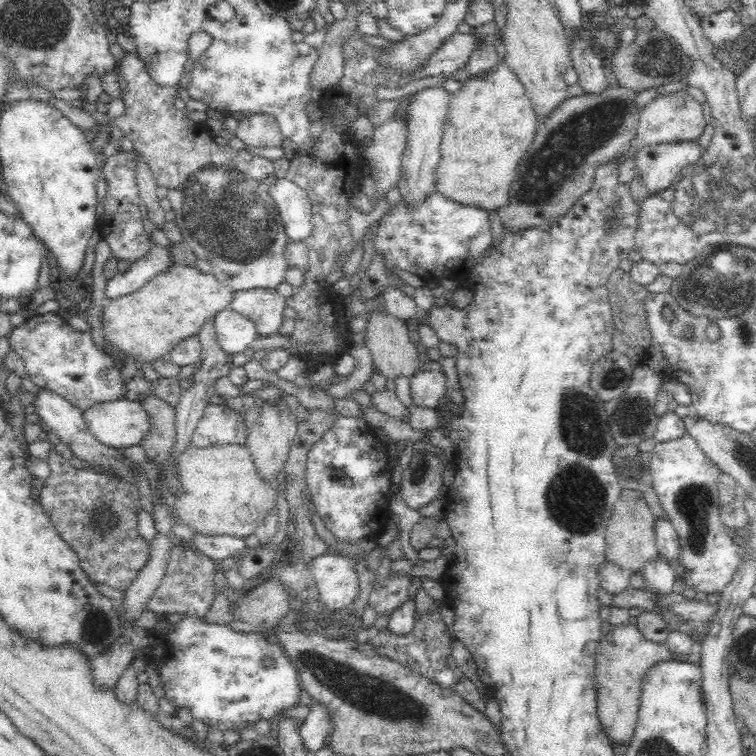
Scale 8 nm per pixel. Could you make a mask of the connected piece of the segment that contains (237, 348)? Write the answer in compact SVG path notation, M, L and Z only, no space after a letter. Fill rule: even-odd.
M226 308L214 316L214 331L217 344L226 354L243 354L248 352L250 344L259 335L254 321L248 317Z

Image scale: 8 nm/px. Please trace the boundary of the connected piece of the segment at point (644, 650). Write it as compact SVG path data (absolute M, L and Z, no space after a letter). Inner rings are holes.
M634 622L611 629L601 638L596 657L597 715L610 742L624 744L630 742L635 733L646 671L660 661L684 661L687 655L673 653L666 645L645 639Z

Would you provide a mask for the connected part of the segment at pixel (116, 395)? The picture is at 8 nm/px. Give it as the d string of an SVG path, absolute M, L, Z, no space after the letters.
M56 313L34 314L24 324L12 327L5 339L24 360L33 384L60 394L82 412L99 402L125 399L127 386L120 374L121 364L98 350L90 333L74 329Z

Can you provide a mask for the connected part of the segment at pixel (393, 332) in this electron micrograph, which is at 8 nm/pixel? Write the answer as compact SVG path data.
M380 311L368 312L366 319L366 345L374 359L374 365L380 371L380 374L386 379L396 379L397 377L412 378L416 375L422 366L418 356L421 348L417 341L411 340L408 333L406 322L394 315L380 313Z

